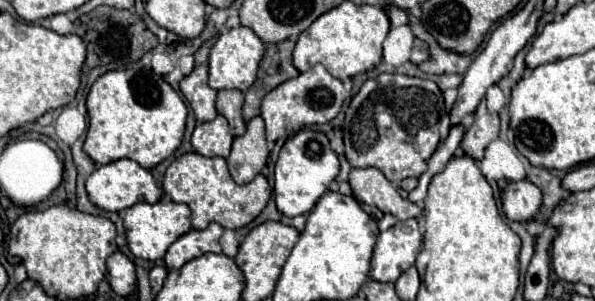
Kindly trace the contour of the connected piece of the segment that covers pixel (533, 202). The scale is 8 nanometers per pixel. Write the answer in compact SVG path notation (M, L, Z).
M528 180L508 182L508 186L502 192L502 210L508 216L508 220L514 222L526 222L534 218L538 214L540 204L542 192Z

